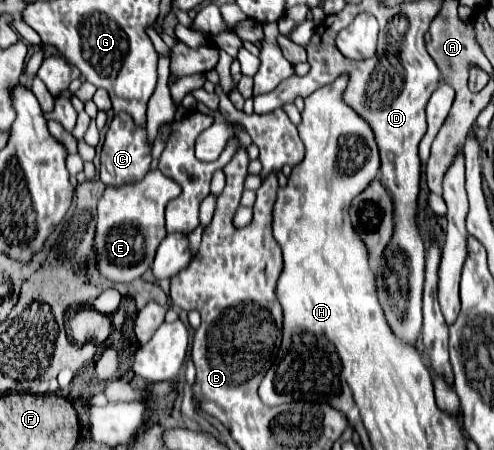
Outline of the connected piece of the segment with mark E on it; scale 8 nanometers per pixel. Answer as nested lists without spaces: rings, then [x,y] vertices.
[[[158,169],[148,171],[136,185],[108,187],[98,201],[98,221],[94,235],[96,267],[100,275],[116,283],[132,283],[152,265],[160,241],[166,237],[164,207],[180,195],[180,185]]]

